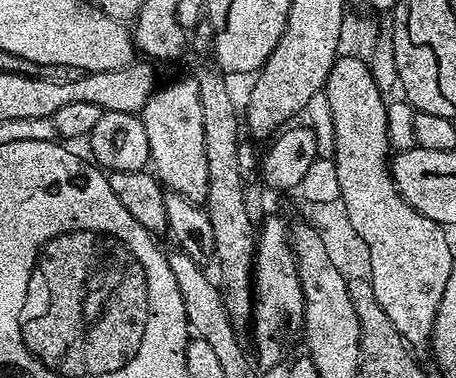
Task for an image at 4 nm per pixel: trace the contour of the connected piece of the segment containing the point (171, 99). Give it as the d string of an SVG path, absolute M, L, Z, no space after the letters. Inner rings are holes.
M196 78L177 79L158 86L139 113L149 138L149 157L157 179L168 190L194 201L207 197L207 158L203 141L202 106Z

